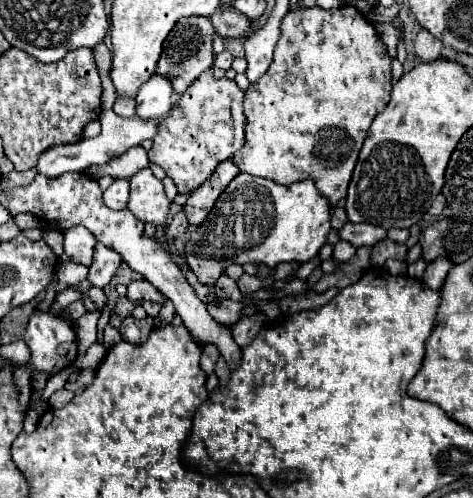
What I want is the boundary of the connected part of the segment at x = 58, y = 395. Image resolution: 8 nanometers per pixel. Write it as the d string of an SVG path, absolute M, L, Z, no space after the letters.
M64 388L61 390L56 391L51 395L49 398L49 405L53 409L59 409L61 407L64 407L71 399L73 399L74 393L65 390Z

